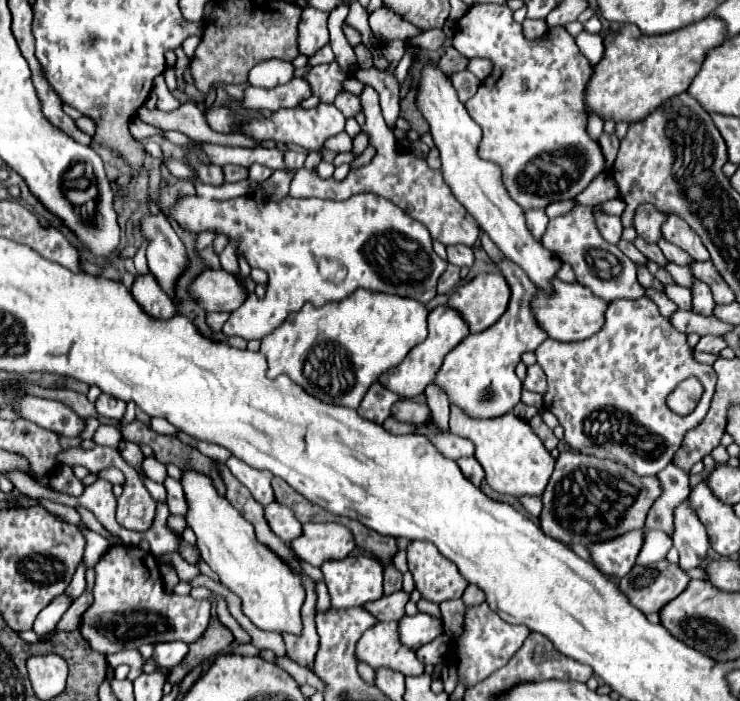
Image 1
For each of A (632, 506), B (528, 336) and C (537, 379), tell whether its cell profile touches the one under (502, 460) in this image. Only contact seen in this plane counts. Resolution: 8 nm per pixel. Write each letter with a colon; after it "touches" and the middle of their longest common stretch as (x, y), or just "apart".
A: touches (549, 478)
B: touches (478, 417)
C: apart

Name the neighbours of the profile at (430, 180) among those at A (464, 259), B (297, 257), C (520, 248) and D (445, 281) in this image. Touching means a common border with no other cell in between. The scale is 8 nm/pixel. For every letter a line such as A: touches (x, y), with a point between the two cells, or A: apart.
A: touches (459, 244)
B: touches (385, 199)
C: touches (455, 197)
D: apart

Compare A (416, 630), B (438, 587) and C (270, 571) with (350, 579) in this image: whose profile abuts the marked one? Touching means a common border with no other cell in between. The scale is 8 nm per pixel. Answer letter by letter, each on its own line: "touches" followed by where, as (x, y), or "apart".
A: apart
B: apart
C: apart

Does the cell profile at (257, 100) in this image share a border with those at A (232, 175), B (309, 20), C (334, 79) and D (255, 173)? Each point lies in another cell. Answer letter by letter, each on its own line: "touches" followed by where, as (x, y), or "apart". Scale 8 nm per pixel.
A: apart
B: apart
C: touches (308, 84)
D: apart

